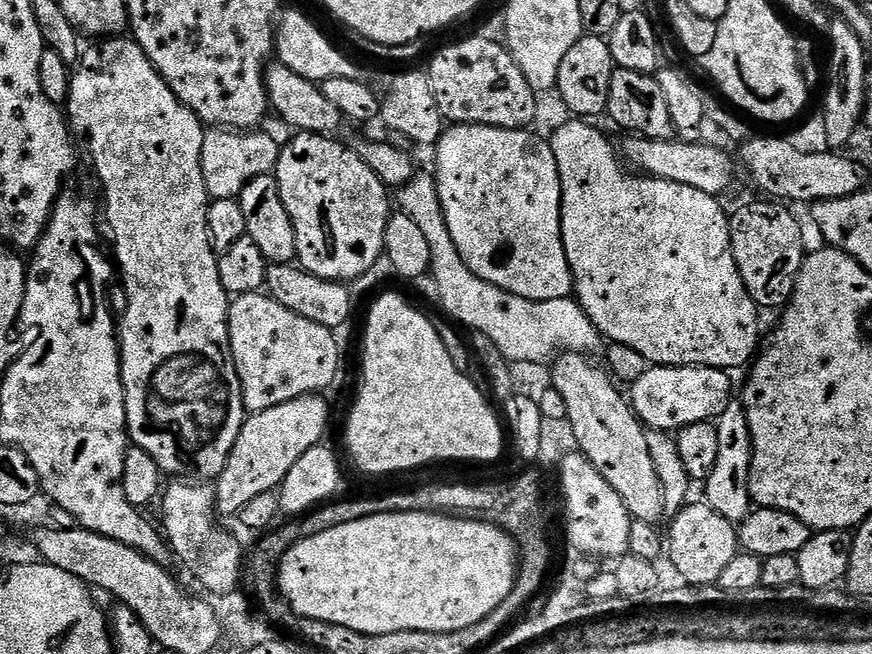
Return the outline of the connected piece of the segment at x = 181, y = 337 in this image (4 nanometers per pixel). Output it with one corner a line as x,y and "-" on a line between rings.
104,38
93,48
85,47
83,49
80,62
75,71
72,72
72,85
70,86
70,94
66,105
66,116
70,121
71,127
84,135
84,140
88,143
88,152
92,155
92,164
96,167
96,176
100,179
100,184
104,187
104,204
102,200
102,212
108,215
108,224
106,220
106,228
112,231
112,236
116,239
116,256
114,252
114,260
118,265
118,276
124,279
124,292
128,295
128,301
124,304
124,313
118,316
118,339
120,341
120,373
122,374
122,382
124,383
124,401
126,402
126,414
128,415
128,439
135,447
146,450
146,454
150,454
150,458
154,458
154,462
158,462
161,473
168,474
173,472
176,478
195,478
200,482
212,482
220,477
222,470
226,466
226,462
230,458
230,450
234,446
234,442
238,438
238,434
242,430
246,419
246,409
244,407
244,399
242,398
242,386
238,382
238,370
234,366
234,354
230,350
230,330
228,329
228,306
230,297
228,292
222,286
222,278
218,278
218,256
212,247
212,239
210,238
210,230
208,229
208,206
210,197
206,190
206,182
202,174
202,146
204,145
205,125
197,116
191,112
188,107
181,102
174,94
172,87
162,79
160,72
148,60
148,56
142,50
142,46
136,43
135,39
127,38

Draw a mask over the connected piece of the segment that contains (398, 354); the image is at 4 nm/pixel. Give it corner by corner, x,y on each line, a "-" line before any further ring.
388,292
385,296
378,297
368,312
368,325
364,328
364,381
360,384
360,397
348,416
348,448
352,451
357,466
376,476
384,476
387,472
404,472
407,468
420,468
423,464
434,463
435,460
496,460
504,452
504,432
500,429
499,418
492,413
484,395
469,373
454,366
454,358
450,358
450,350
446,350
442,342
439,327
435,323
432,325
414,305
407,304
402,297

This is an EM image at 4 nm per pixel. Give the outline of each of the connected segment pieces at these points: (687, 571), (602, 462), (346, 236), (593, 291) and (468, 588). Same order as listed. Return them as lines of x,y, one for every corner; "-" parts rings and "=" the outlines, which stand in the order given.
707,502
689,503
682,509
678,515
671,517
670,524
672,529
666,532
666,556
676,567
676,572
681,576
685,585
693,584
716,584
719,581
722,570
726,570
726,565
730,563
730,558
734,558
738,551
738,528
735,523
726,518
722,518
722,514
718,514
718,510
711,508
=
565,352
555,357
551,387
562,394
566,414
574,426
577,446
622,498
633,520
660,524
665,519
662,486
646,446
646,429
633,410
629,397
624,396
607,367
595,364
591,355
583,352
=
296,134
293,137
281,147
274,175
296,231
296,260
301,268
318,278
353,282
366,275
384,256
384,235
390,215
389,189
356,151
349,145
347,148
339,144
331,135
=
568,118
568,121
553,136
550,136
554,158
558,162
558,174
562,182
562,206
560,207
562,242
566,246
566,258
570,262
574,296
579,300
582,310
590,318
590,322
594,322
594,326
600,331
605,341
630,346
630,350
638,350
638,354
642,354
642,358
646,358
652,366
681,368
697,364
707,368
733,370
732,368
740,368
743,364
751,365
762,344
762,340
760,341
762,312
750,298
742,282
742,274
734,262
728,229
729,213
727,211
724,213
724,208
720,205
721,201
717,197
702,194
702,190
694,190
694,186
682,186
678,182
659,180
653,176
637,174
629,170
617,145
615,148
592,124
595,123
584,118
=
379,512
354,522
346,522
342,526
334,526
322,534
314,534
297,539
296,545
280,560
278,565
278,591
284,597
292,611
298,616
305,616
318,622
330,622
338,626
346,626
355,632
367,636
385,636
395,632
457,632
466,630
478,622
482,622
506,602
506,598
516,588
518,571
518,545
503,528
490,524
479,518
465,518
460,514
443,512

